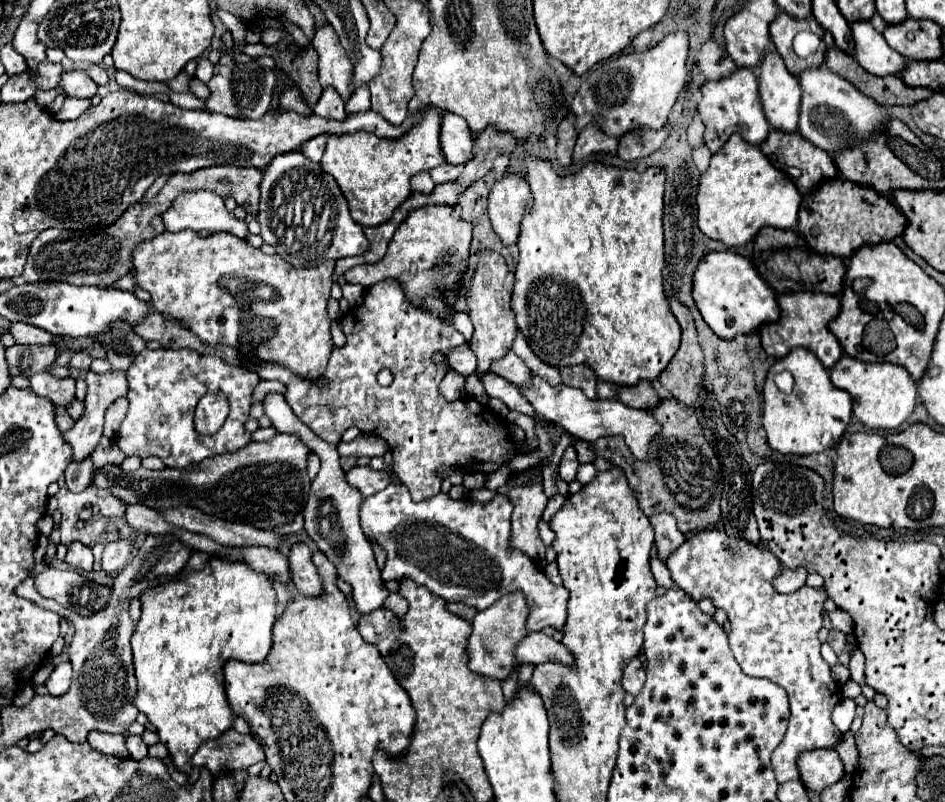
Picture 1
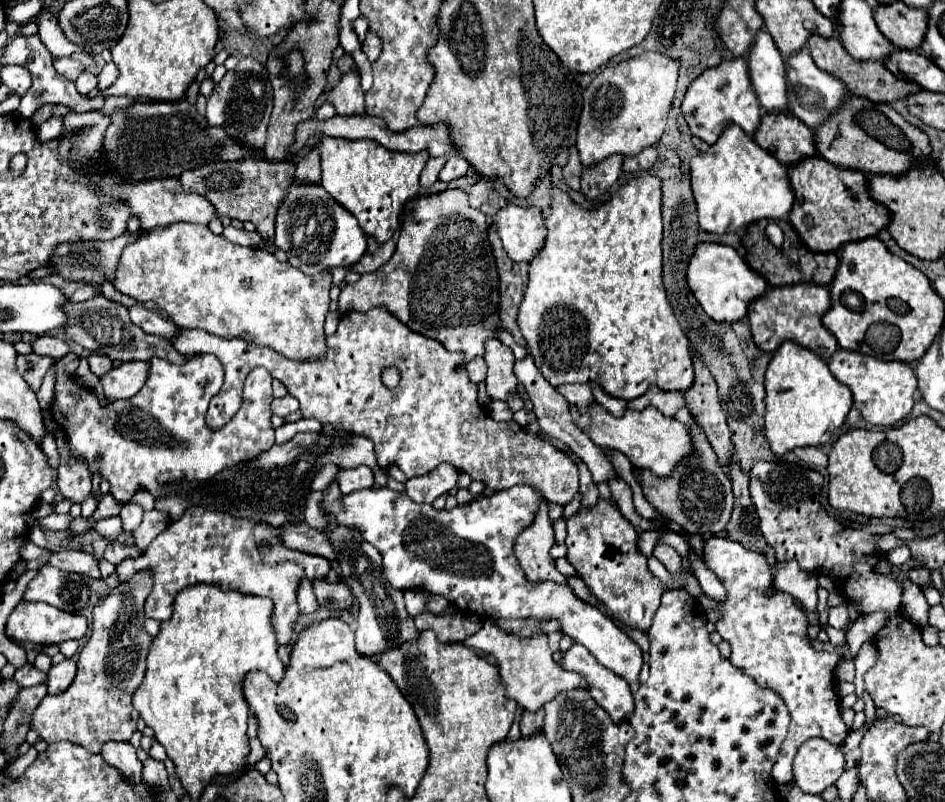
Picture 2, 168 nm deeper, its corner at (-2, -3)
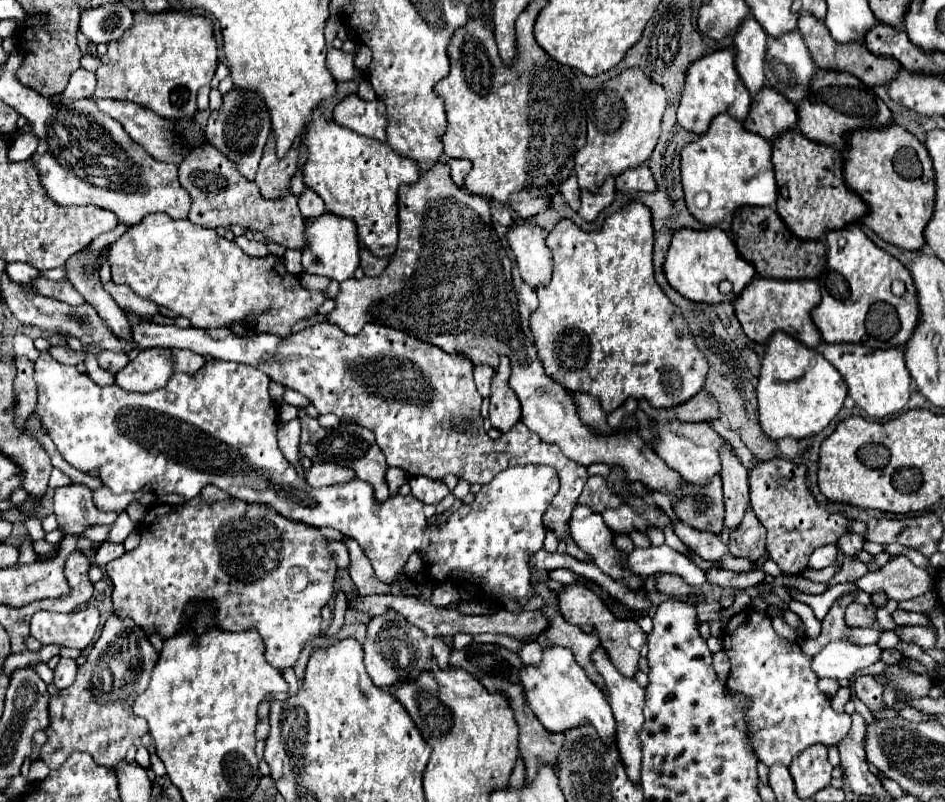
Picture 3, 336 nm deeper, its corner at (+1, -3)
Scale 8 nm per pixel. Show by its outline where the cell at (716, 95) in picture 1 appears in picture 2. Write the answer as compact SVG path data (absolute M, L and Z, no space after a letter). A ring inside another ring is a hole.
M743 57L727 59L721 65L703 71L703 75L699 75L689 85L681 109L687 119L687 125L691 127L691 133L707 145L713 145L727 125L739 125L747 135L753 135L759 129L763 117L759 99L749 79L749 67Z

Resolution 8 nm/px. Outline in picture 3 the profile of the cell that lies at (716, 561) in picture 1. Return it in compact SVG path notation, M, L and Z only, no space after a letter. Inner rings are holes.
M752 607L740 611L734 615L724 631L724 653L730 657L730 677L726 681L726 689L730 695L740 693L746 697L746 725L750 727L750 743L758 755L758 759L764 761L766 767L770 763L784 763L788 765L794 757L798 757L806 747L814 743L822 743L826 747L838 745L846 733L850 731L850 715L838 713L832 709L828 697L818 689L818 675L810 667L810 657L802 653L798 643L788 643L786 639L778 637L772 629L772 621L766 613L760 613Z

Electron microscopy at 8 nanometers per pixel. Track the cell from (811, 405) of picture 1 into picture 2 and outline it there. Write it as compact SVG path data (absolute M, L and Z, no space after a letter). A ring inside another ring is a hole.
M787 341L783 343L765 373L765 437L775 455L785 455L797 447L819 447L831 441L841 429L853 405L851 391L833 379L827 363L813 351Z

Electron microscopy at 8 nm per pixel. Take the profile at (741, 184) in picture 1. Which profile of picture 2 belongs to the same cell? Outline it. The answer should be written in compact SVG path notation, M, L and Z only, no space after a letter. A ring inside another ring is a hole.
M729 125L707 153L693 157L691 187L701 229L715 235L737 233L759 219L781 221L787 219L793 209L793 189L787 169L781 167L773 155L761 151L761 147L737 125Z

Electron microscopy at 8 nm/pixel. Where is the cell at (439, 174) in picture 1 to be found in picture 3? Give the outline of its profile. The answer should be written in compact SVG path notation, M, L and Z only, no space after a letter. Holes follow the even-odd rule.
M444 157L444 161L450 165L450 177L452 177L452 181L460 187L460 189L464 189L464 177L468 175L468 171L472 169L472 163L468 161L468 159L450 159L450 157Z

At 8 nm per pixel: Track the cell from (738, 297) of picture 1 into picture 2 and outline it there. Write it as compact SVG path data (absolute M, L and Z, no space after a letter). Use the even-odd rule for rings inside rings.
M717 243L697 245L687 267L687 285L705 313L717 323L741 321L747 315L749 305L767 291L765 279L761 279L761 275L757 275L733 247Z

